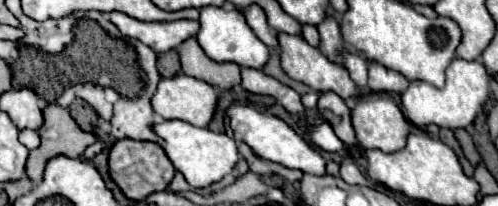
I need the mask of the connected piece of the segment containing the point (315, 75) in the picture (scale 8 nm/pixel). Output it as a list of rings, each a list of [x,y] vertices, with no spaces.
[[[279,34],[279,44],[281,44],[281,68],[285,70],[287,76],[291,76],[293,80],[299,80],[303,84],[307,84],[309,88],[313,88],[319,94],[325,92],[335,92],[337,96],[341,96],[343,100],[349,100],[355,96],[357,86],[355,82],[349,78],[349,72],[339,66],[329,62],[319,48],[313,48],[311,44],[307,44],[301,36],[289,36],[289,34]]]

